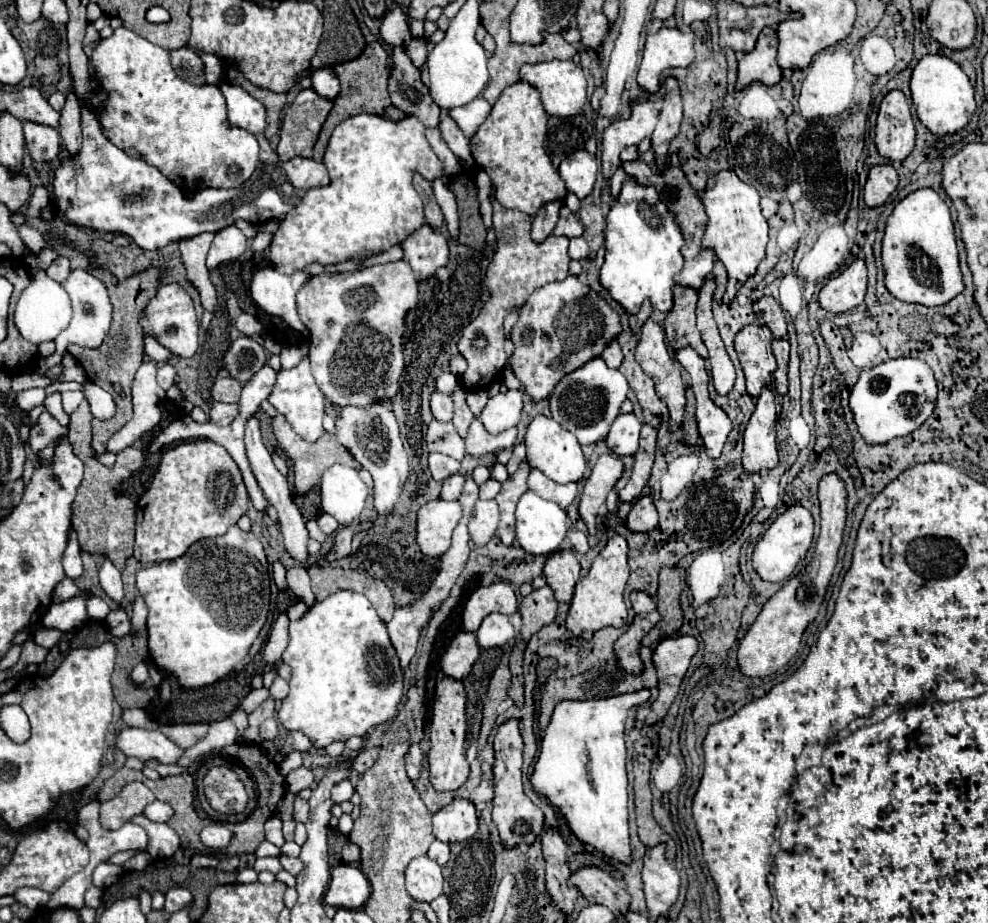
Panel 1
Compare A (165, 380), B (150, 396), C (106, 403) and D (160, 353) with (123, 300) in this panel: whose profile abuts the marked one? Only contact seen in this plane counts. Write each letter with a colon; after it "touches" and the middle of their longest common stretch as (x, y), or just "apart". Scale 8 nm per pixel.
A: apart
B: touches (132, 407)
C: touches (108, 393)
D: touches (143, 343)

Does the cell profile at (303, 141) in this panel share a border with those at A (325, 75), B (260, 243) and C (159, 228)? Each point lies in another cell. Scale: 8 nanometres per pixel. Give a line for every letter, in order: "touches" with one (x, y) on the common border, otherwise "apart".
A: touches (320, 96)
B: apart
C: touches (292, 158)

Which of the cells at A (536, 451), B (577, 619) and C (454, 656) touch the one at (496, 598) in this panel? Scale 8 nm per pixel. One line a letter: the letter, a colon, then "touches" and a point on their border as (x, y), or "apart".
A: apart
B: apart
C: touches (469, 630)

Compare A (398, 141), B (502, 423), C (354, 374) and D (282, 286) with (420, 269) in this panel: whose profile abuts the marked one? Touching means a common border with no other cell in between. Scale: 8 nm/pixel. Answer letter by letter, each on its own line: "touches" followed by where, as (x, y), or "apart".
A: touches (412, 233)
B: apart
C: touches (412, 269)
D: apart

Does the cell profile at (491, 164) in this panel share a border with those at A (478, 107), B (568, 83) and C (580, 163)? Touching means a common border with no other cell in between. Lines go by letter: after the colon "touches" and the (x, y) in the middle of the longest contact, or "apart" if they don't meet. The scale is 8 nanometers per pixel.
A: touches (482, 122)
B: touches (539, 94)
C: touches (563, 180)

